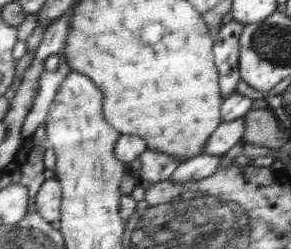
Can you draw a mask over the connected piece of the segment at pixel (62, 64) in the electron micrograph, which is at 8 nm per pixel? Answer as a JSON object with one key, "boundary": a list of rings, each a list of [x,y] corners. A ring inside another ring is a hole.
{"boundary":[[[60,58],[58,68],[53,71],[44,69],[44,72],[40,74],[32,108],[21,126],[19,147],[27,141],[27,138],[37,134],[37,131],[43,126],[43,120],[53,104],[57,90],[70,71],[71,68],[66,59]]]}

